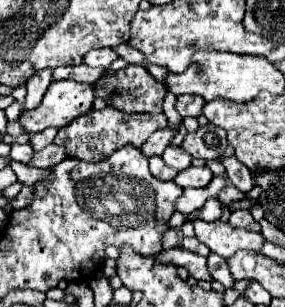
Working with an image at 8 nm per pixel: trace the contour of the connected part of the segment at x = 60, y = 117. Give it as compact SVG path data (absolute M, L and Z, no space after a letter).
M52 81L42 103L32 111L22 111L20 125L28 133L40 133L46 127L64 127L76 117L88 113L94 105L94 87L78 81Z

